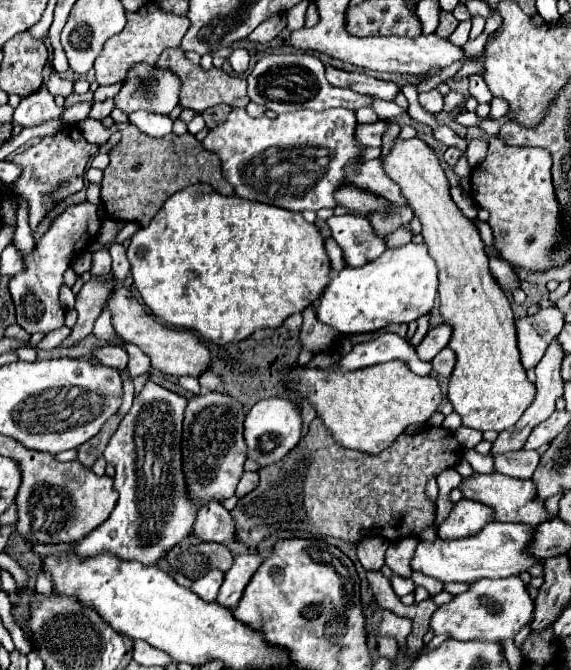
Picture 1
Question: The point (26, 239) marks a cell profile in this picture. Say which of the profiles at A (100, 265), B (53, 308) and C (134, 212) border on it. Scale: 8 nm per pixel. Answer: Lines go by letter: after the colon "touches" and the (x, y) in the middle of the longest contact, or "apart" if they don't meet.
A: apart
B: touches (32, 252)
C: apart

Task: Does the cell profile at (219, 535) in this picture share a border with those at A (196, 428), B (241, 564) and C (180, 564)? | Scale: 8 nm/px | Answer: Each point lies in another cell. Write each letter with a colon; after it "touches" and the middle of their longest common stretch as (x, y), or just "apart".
A: touches (209, 501)
B: apart
C: touches (206, 541)

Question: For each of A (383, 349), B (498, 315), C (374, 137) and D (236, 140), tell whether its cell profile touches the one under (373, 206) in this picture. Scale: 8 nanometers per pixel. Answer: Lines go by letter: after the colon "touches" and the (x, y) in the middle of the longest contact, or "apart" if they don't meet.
A: apart
B: touches (411, 208)
C: apart
D: touches (336, 190)

